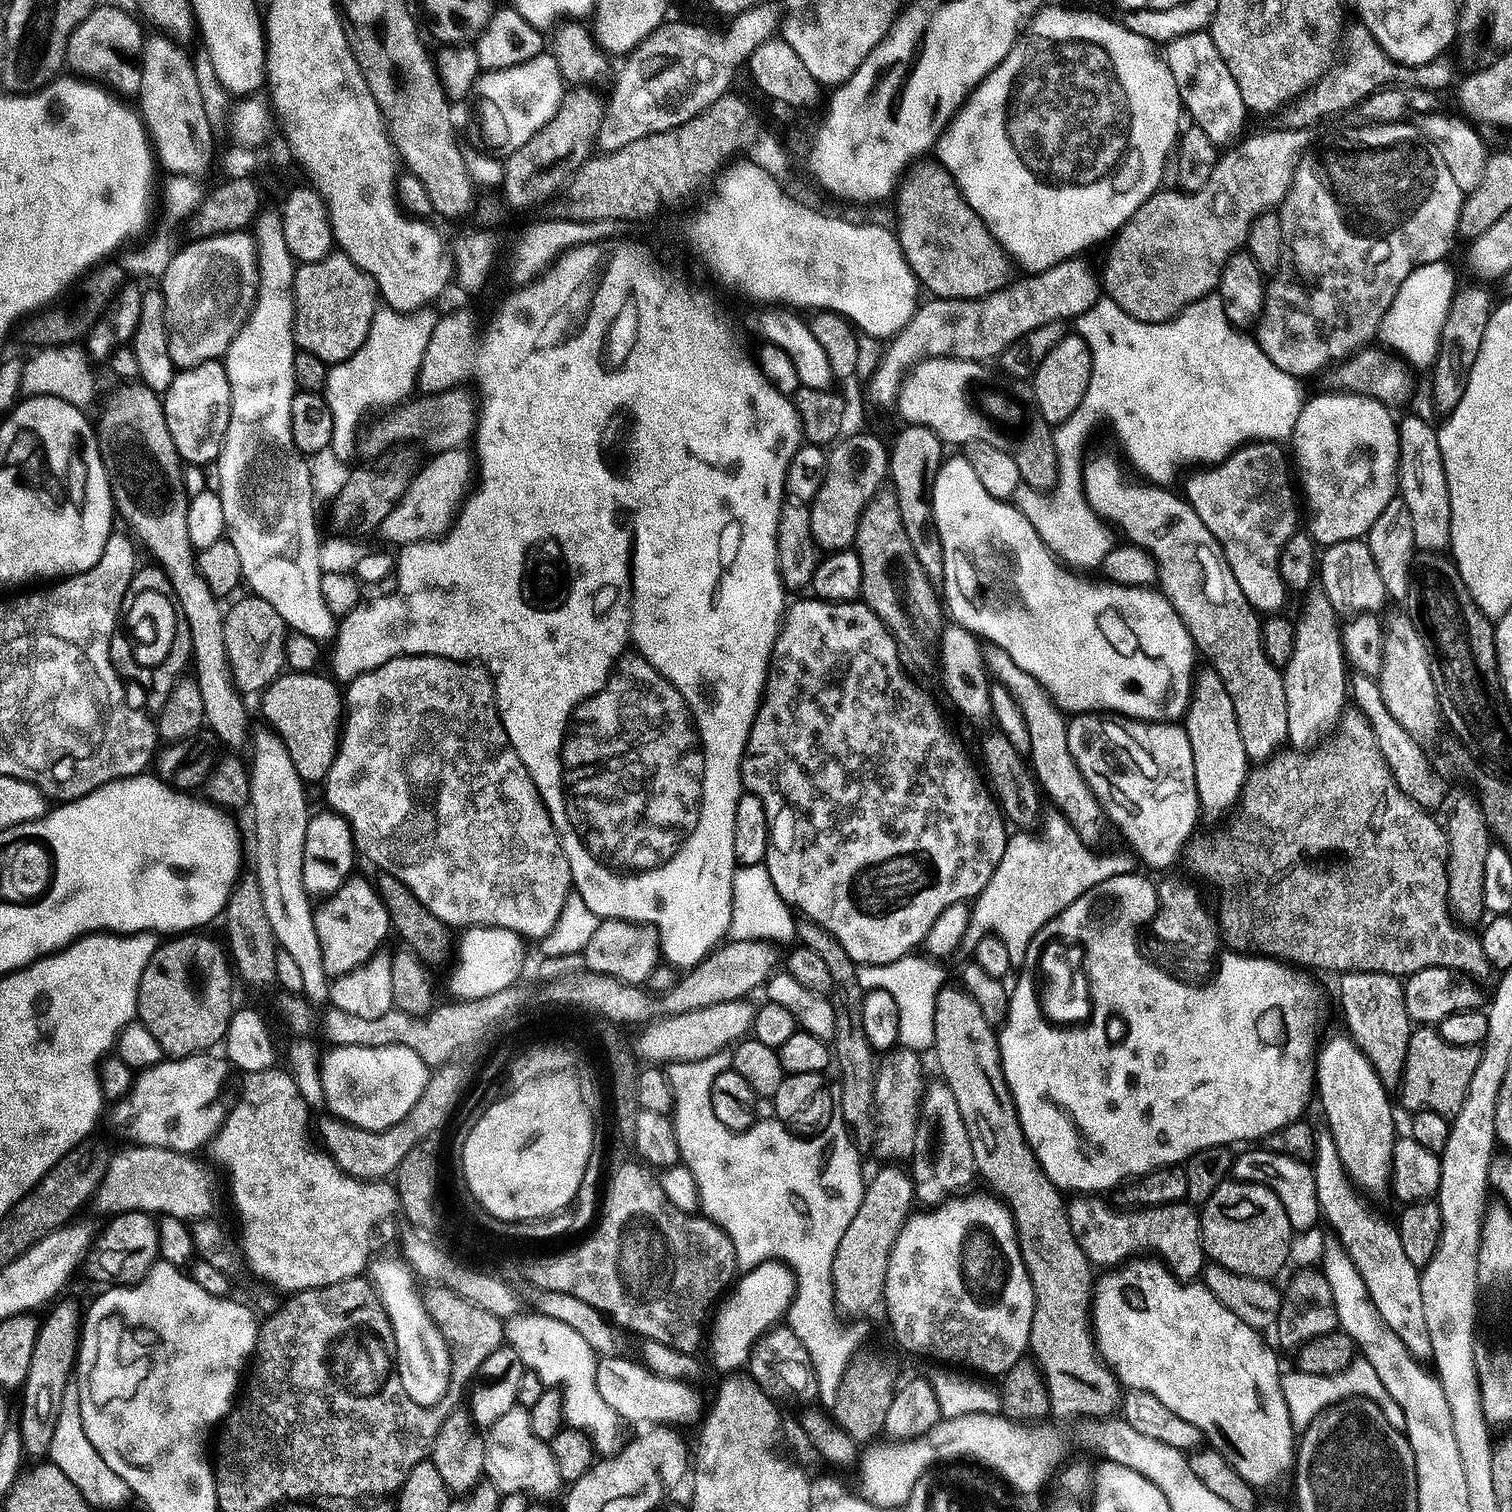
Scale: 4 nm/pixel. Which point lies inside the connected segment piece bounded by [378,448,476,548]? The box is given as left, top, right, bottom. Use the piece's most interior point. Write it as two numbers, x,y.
428,510

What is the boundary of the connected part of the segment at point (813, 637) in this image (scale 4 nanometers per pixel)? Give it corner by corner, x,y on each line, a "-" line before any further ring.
809,598
809,600
800,600
800,601
798,601
798,602
797,602
797,604
796,604
796,605
794,605
794,606
793,606
793,608
792,608
792,605
791,605
791,607
789,607
789,608
788,608
788,609
787,609
787,611
785,611
785,613
784,613
784,622
783,622
783,624
781,624
781,626
780,626
780,633
779,633
779,634
778,634
778,638
777,638
777,639
776,639
776,645
775,645
775,646
774,646
774,650
773,650
773,651
772,651
772,661
771,661
771,662
770,662
770,666
769,666
769,667
768,667
768,684
767,684
767,686
765,686
765,688
764,688
764,698
763,698
763,699
765,699
765,700
766,700
766,701
768,701
768,704
765,704
765,703
764,703
764,701
763,701
763,700
761,700
761,701
760,701
760,709
759,709
759,710
758,710
758,714
757,714
757,715
756,715
756,721
755,721
755,722
754,722
754,726
753,726
753,727
752,727
752,729
751,729
751,730
750,730
750,738
749,738
749,739
748,739
748,745
747,745
747,746
746,746
746,754
745,754
745,755
744,755
744,761
743,761
743,762
742,762
742,766
741,766
741,767
740,767
740,772
741,772
741,773
742,773
742,774
743,774
743,776
744,776
744,786
745,786
745,789
747,789
747,791
748,791
748,792
749,792
749,793
752,793
752,794
753,794
753,795
755,795
755,796
757,796
757,798
759,798
759,799
760,799
760,800
761,800
761,802
762,802
762,806
764,806
764,808
765,808
765,812
766,812
766,818
767,818
767,821
768,821
768,822
769,822
769,848
768,848
768,856
767,856
767,861
766,861
766,865
767,865
767,868
768,868
768,870
769,870
769,874
770,874
770,878
771,878
771,879
772,879
772,880
773,880
773,884
774,884
774,886
775,886
775,887
776,887
776,888
777,888
777,892
778,892
778,894
779,894
779,895
780,895
780,896
781,896
781,898
782,898
782,899
783,899
783,900
784,900
784,901
785,901
785,903
787,903
787,904
788,904
788,906
789,906
789,908
791,908
791,909
792,909
792,910
795,910
795,911
796,911
796,912
797,912
797,913
799,913
799,915
800,915
800,916
801,916
801,917
803,917
803,919
806,919
806,920
812,920
812,921
813,921
813,922
814,922
814,923
816,923
816,924
817,924
817,925
818,925
818,926
822,926
822,927
823,927
823,928
825,928
825,930
827,930
827,932
829,932
829,933
830,933
830,934
834,934
834,938
838,938
838,942
842,942
842,946
843,946
843,947
844,947
844,948
845,948
845,950
846,950
846,954
850,954
850,958
851,958
851,959
852,959
852,960
853,960
853,962
855,962
855,963
856,963
856,965
857,965
857,966
861,966
861,965
869,965
869,964
873,964
873,965
874,965
874,966
886,966
886,965
887,965
887,964
888,964
888,963
894,963
894,962
898,962
898,960
899,960
899,959
904,959
904,958
906,958
906,957
907,957
907,956
910,956
910,955
913,955
913,953
915,953
915,952
916,952
916,951
917,951
917,949
918,949
918,948
916,948
916,947
918,947
918,946
919,946
919,944
920,944
920,947
921,947
921,945
923,945
923,944
924,944
924,943
925,943
925,941
927,941
927,939
928,939
928,935
929,935
929,934
930,934
930,930
934,930
934,922
938,922
938,918
942,918
942,914
946,914
946,910
950,910
950,906
954,906
954,905
955,905
955,904
968,904
968,903
969,903
969,902
972,902
972,901
975,901
975,900
976,900
976,899
977,899
977,898
979,898
979,897
980,897
980,895
981,895
981,894
982,894
982,893
984,893
984,891
985,891
985,890
986,890
986,886
987,886
987,885
988,885
988,883
989,883
989,882
990,882
990,878
994,878
994,874
995,874
995,873
996,873
996,871
997,871
997,870
998,870
998,866
999,866
999,865
1000,865
1000,859
1001,859
1001,858
1002,858
1002,854
1006,854
1006,846
1007,846
1007,845
1008,845
1008,841
1009,841
1009,839
1010,839
1010,831
1009,831
1009,832
1008,832
1008,828
1007,828
1007,826
1006,826
1006,825
1004,825
1004,816
1003,816
1003,814
1002,814
1002,813
1000,813
1000,810
1002,810
1002,808
1001,808
1001,805
1000,805
1000,804
999,804
999,803
997,803
997,801
996,801
996,800
995,800
995,799
994,799
994,796
993,796
993,793
992,793
992,792
991,792
991,791
989,791
989,789
988,789
988,788
987,788
987,787
986,787
986,784
985,784
985,781
984,781
984,780
983,780
983,779
982,779
982,776
981,776
981,780
982,780
982,781
980,781
980,776
979,776
979,774
978,774
978,773
976,773
976,768
975,768
975,766
974,766
974,765
972,765
972,760
971,760
971,758
970,758
970,757
968,757
968,756
967,756
967,754
966,754
966,753
964,753
964,752
963,752
963,750
962,750
962,749
960,749
960,744
959,744
959,742
958,742
958,741
956,741
956,736
955,736
955,734
954,734
954,733
952,733
952,732
951,732
951,730
950,730
950,729
948,729
948,724
947,724
947,722
946,722
946,721
944,721
944,716
943,716
943,714
942,714
942,713
940,713
940,708
939,708
939,706
938,706
938,705
936,705
936,704
935,704
935,702
934,702
934,701
932,701
932,700
931,700
931,698
930,698
930,697
928,697
928,696
927,696
927,694
926,694
926,693
924,693
924,692
919,692
919,690
918,690
918,689
916,689
916,684
915,684
915,682
914,682
914,681
912,681
912,680
911,680
911,678
910,678
910,677
908,677
908,676
907,676
907,674
908,674
908,675
909,675
909,673
908,673
908,672
907,672
907,671
906,671
906,664
905,664
905,661
904,661
904,660
903,660
903,659
902,659
902,653
901,653
901,650
900,650
900,648
899,648
899,647
898,647
898,646
897,646
897,644
896,644
896,640
895,640
895,638
894,638
894,637
893,637
893,636
891,636
891,634
889,634
889,633
888,633
888,628
887,628
887,626
886,626
886,625
884,625
884,624
883,624
883,622
882,622
882,621
881,621
881,620
880,620
880,619
879,619
879,618
878,618
878,614
874,614
874,613
873,613
873,612
871,612
871,610
870,610
870,609
869,609
869,608
868,608
868,605
867,605
867,604
865,604
865,603
863,603
863,602
853,602
853,603
851,603
851,604
829,604
829,603
828,603
828,601
827,601
827,600
817,600
817,599
815,599
815,598

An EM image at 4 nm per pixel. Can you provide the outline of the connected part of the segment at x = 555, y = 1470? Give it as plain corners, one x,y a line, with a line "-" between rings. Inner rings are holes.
515,1407
498,1420
485,1435
485,1475
501,1495
520,1493
536,1500
548,1499
559,1494
564,1481
556,1458
547,1441
534,1434
529,1409

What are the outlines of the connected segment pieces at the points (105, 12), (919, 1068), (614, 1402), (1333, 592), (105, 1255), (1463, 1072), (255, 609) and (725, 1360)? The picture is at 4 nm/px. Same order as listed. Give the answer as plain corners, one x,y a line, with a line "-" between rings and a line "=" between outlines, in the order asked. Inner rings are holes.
96,7
90,18
86,18
86,22
82,22
82,26
78,26
70,38
67,67
73,68
77,77
95,82
121,97
139,97
143,76
141,56
146,36
136,22
137,17
133,16
120,8
=
903,1046
883,1057
876,1073
876,1143
874,1152
884,1162
906,1162
916,1151
916,1135
920,1125
920,1109
924,1103
926,1079
924,1080
924,1059
921,1053
=
626,1356
603,1357
596,1367
596,1381
598,1382
598,1392
605,1399
615,1413
621,1417
625,1423
646,1424
644,1426
680,1426
678,1424
697,1425
704,1416
706,1406
702,1404
702,1398
697,1387
681,1380
668,1379
654,1375
643,1363
632,1362
=
1363,539
1325,547
1318,560
1318,584
1336,613
1344,618
1383,613
1384,602
1390,598
1374,563
1374,554
1370,554
1370,546
=
127,1212
113,1216
107,1223
108,1229
97,1235
86,1261
88,1276
100,1286
133,1288
141,1284
150,1274
150,1270
160,1260
160,1225
157,1217
144,1212
=
1417,1027
1410,1038
1410,1050
1406,1054
1404,1074
1398,1089
1401,1102
1412,1114
1433,1112
1455,1117
1462,1110
1462,1102
1466,1102
1466,1090
1470,1090
1478,1062
1482,1062
1480,1048
1450,1046
1450,1042
1443,1040
1435,1027
=
247,595
246,598
238,601
232,608
229,607
224,620
224,637
226,638
228,661
231,664
232,680
241,695
261,695
280,679
287,667
285,648
289,635
290,629
282,616
278,614
278,610
270,605
270,602
266,602
265,599
259,596
=
783,1262
760,1264
739,1277
730,1295
719,1305
714,1316
714,1327
710,1332
712,1364
720,1374
739,1373
749,1363
759,1340
787,1317
792,1309
792,1299
796,1297
797,1287
796,1273

